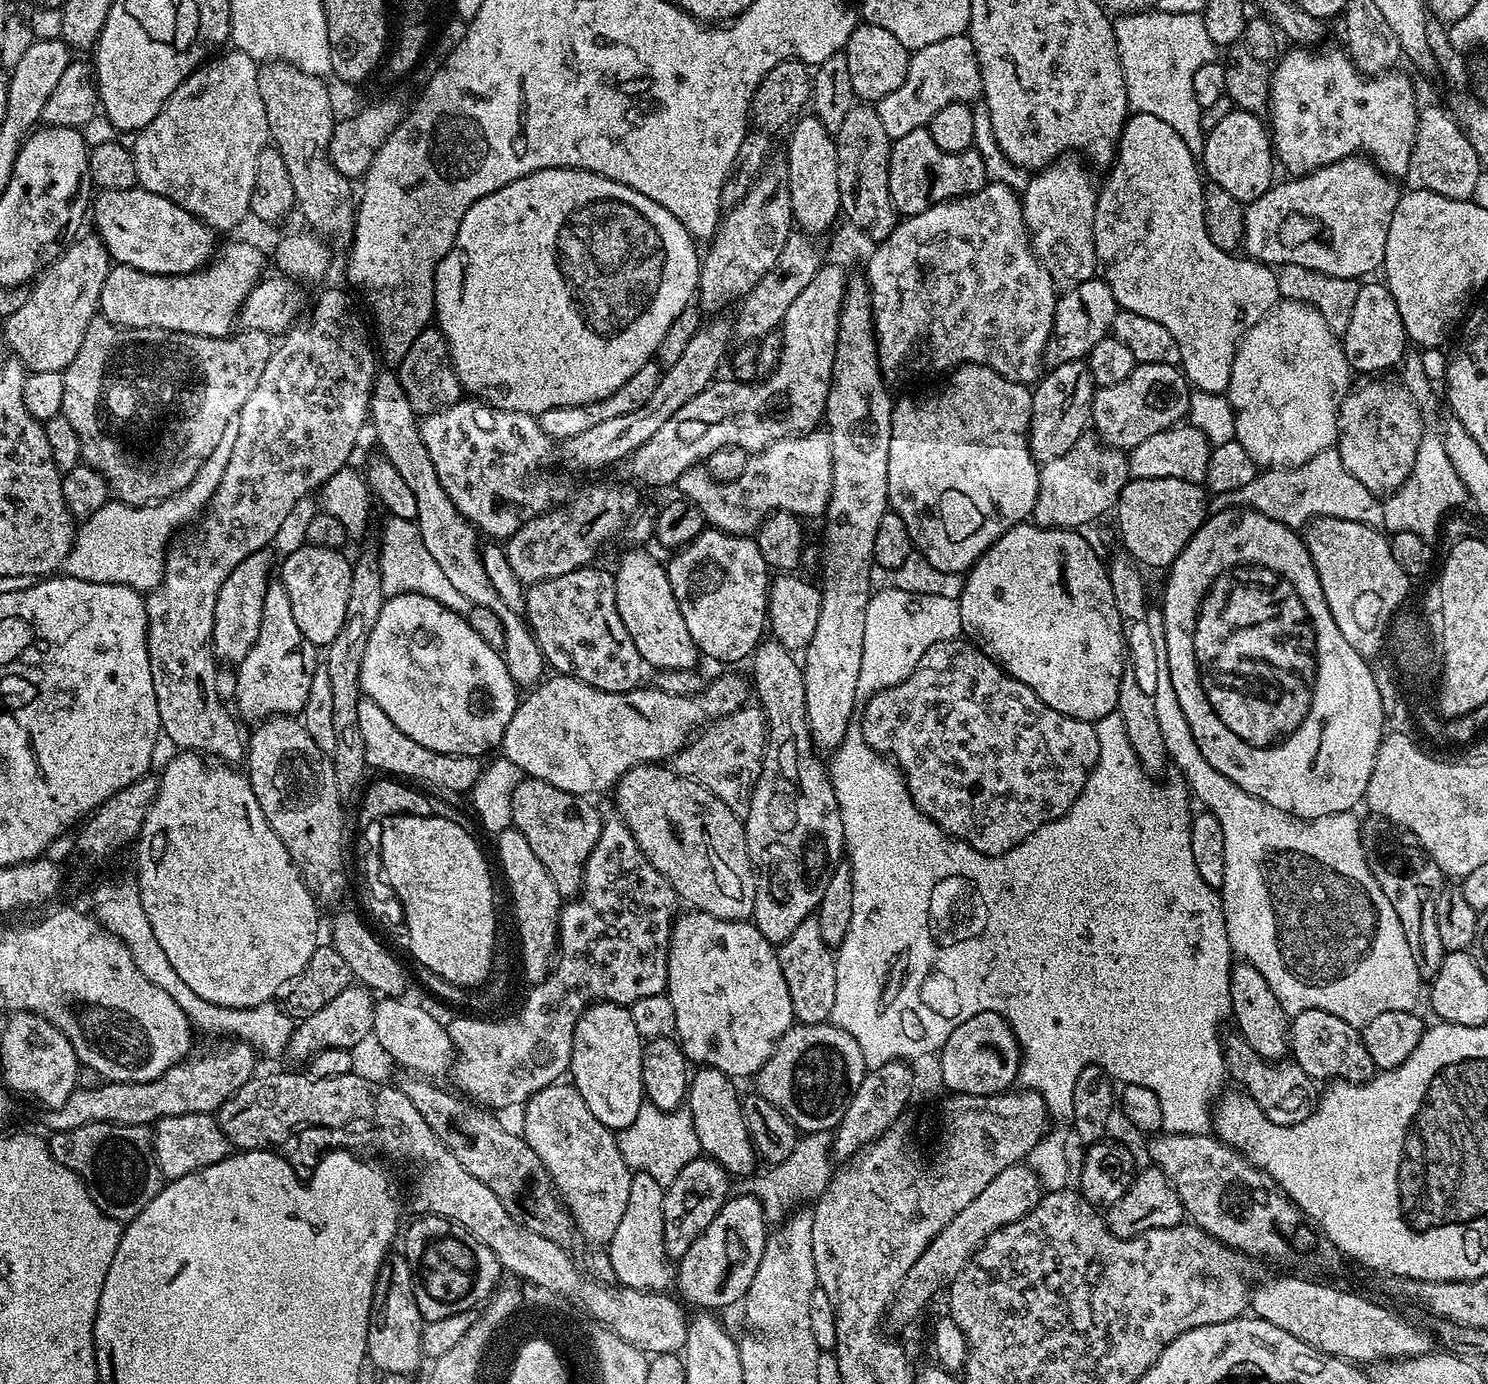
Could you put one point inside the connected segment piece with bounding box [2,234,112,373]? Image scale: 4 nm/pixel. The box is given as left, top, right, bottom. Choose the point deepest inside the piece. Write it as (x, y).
(45, 332)

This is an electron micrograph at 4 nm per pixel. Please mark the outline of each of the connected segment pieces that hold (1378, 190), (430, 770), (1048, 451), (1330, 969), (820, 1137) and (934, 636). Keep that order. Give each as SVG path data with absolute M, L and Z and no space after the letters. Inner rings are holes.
M1347 156L1338 162L1330 163L1325 167L1320 167L1318 171L1310 172L1305 176L1285 179L1286 182L1275 183L1266 194L1261 198L1252 200L1245 207L1244 214L1244 243L1245 253L1254 260L1269 266L1279 265L1298 265L1305 266L1307 269L1318 270L1319 273L1330 274L1331 277L1350 278L1351 280L1363 279L1366 274L1374 270L1379 271L1383 267L1386 248L1386 237L1389 233L1390 221L1393 218L1394 210L1397 209L1397 203L1400 201L1401 191L1391 177L1384 175L1383 172L1364 156Z
M367 698L360 699L358 727L366 746L366 762L369 769L377 768L380 771L377 773L387 774L392 778L407 778L421 785L429 784L432 788L445 788L448 792L464 792L464 794L471 793L474 782L480 777L482 764L477 757L451 756L435 752L426 746L418 746L414 738L402 734L402 730L398 730L398 726L390 722L390 718L383 712L382 706L378 706L378 702Z
M1071 360L1065 364L1057 364L1051 370L1053 372L1049 376L1047 373L1035 385L1032 392L1032 417L1028 423L1028 445L1032 451L1032 457L1037 462L1062 458L1062 454L1066 454L1066 450L1070 450L1070 446L1074 446L1074 442L1078 442L1078 438L1085 435L1092 419L1092 396L1098 387L1092 380L1084 360Z
M1152 606L1148 609L1148 622L1150 635L1154 641L1155 657L1158 658L1158 682L1153 694L1154 714L1158 714L1158 727L1162 729L1162 742L1166 742L1166 750L1171 759L1180 760L1180 772L1183 783L1190 789L1191 795L1196 796L1204 803L1203 807L1212 812L1218 822L1222 824L1222 831L1225 834L1225 877L1218 889L1220 893L1220 904L1224 908L1224 921L1226 922L1226 934L1230 938L1233 957L1239 958L1243 963L1254 966L1262 978L1266 978L1266 983L1270 990L1274 990L1274 998L1282 1006L1282 1010L1289 1014L1295 1014L1302 1010L1326 1010L1326 1014L1334 1014L1346 1022L1357 1026L1363 1026L1370 1022L1378 1014L1386 1014L1386 1010L1402 1010L1403 1012L1413 1011L1417 1006L1416 999L1421 999L1422 981L1418 974L1418 966L1414 966L1414 954L1410 954L1410 942L1406 942L1406 934L1402 930L1402 922L1398 914L1394 914L1394 906L1390 906L1390 898L1382 894L1382 886L1378 886L1378 878L1370 870L1366 862L1366 854L1360 841L1360 829L1362 827L1361 817L1356 817L1355 811L1339 812L1330 814L1322 818L1313 820L1300 820L1297 816L1287 816L1274 806L1270 806L1264 800L1254 798L1254 794L1246 794L1242 786L1238 786L1226 774L1218 774L1210 762L1202 756L1202 750L1198 748L1198 742L1190 728L1190 722L1186 720L1186 714L1182 712L1182 706L1178 704L1178 694L1174 692L1174 682L1170 676L1170 662L1167 654L1167 636L1164 629L1164 614L1159 607Z
M809 1132L796 1141L794 1154L786 1162L773 1164L765 1176L756 1174L747 1181L747 1191L760 1199L764 1208L764 1218L769 1222L783 1221L797 1206L805 1202L814 1202L827 1190L834 1175L834 1157L832 1150L832 1132Z
M887 586L873 591L870 602L866 606L866 634L862 637L862 670L858 670L857 697L867 698L875 692L886 690L890 686L898 686L918 666L922 654L930 650L930 646L940 644L944 640L955 640L962 632L959 599L942 598L941 595L908 594L907 592Z

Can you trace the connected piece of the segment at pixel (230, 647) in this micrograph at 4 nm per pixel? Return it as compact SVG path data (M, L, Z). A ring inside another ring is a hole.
M271 547L250 554L250 558L242 558L234 570L230 570L230 578L222 582L222 590L218 590L218 602L214 602L214 634L212 648L216 652L217 661L228 666L238 666L246 654L250 654L250 646L254 646L254 638L258 638L258 630L262 630L262 604L266 602L266 590L273 583L274 569L278 564L278 556L272 553Z

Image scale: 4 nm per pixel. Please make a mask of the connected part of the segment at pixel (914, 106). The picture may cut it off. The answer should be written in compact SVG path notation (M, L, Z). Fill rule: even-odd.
M965 34L942 38L942 42L915 49L908 57L906 82L902 82L894 94L886 94L875 101L874 107L886 134L891 140L897 140L902 138L902 134L910 134L910 130L927 126L934 114L942 110L942 106L950 106L954 102L972 104L979 101L983 90L978 54L972 45L971 36Z

